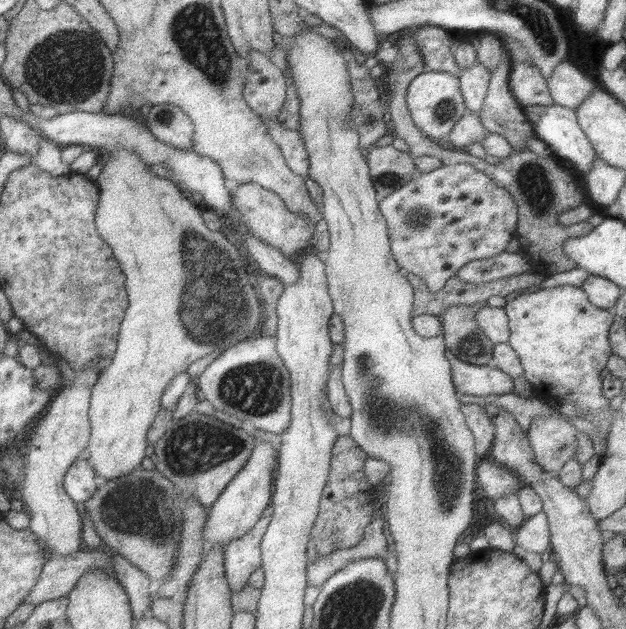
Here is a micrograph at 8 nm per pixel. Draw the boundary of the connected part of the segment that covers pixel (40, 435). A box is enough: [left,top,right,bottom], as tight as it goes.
[18,365,98,557]

